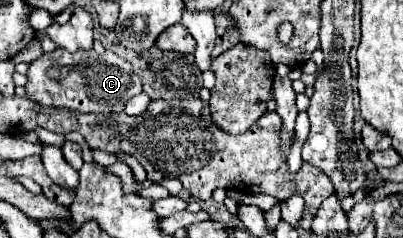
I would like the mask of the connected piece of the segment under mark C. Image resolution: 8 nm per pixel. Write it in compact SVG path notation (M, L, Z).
M56 48L54 52L42 54L34 62L30 62L26 82L26 96L42 106L68 108L78 112L100 112L100 114L116 114L124 110L124 104L142 92L140 76L134 72L132 64L112 50L104 50L98 54L96 50L78 50L74 54L64 48Z

